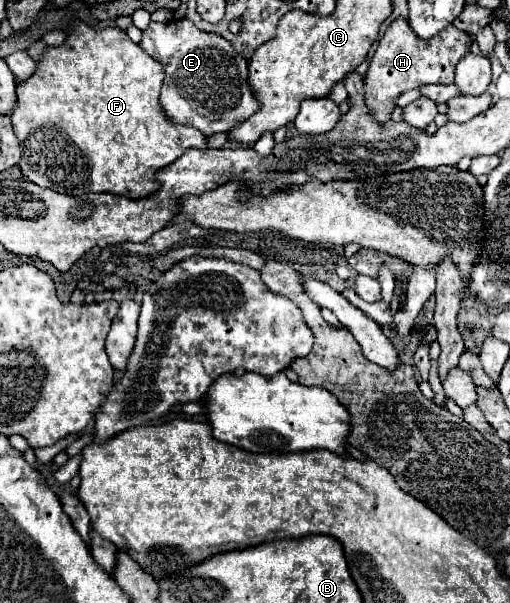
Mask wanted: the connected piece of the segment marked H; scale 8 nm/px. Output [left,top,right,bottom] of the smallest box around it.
[364,19,470,125]

